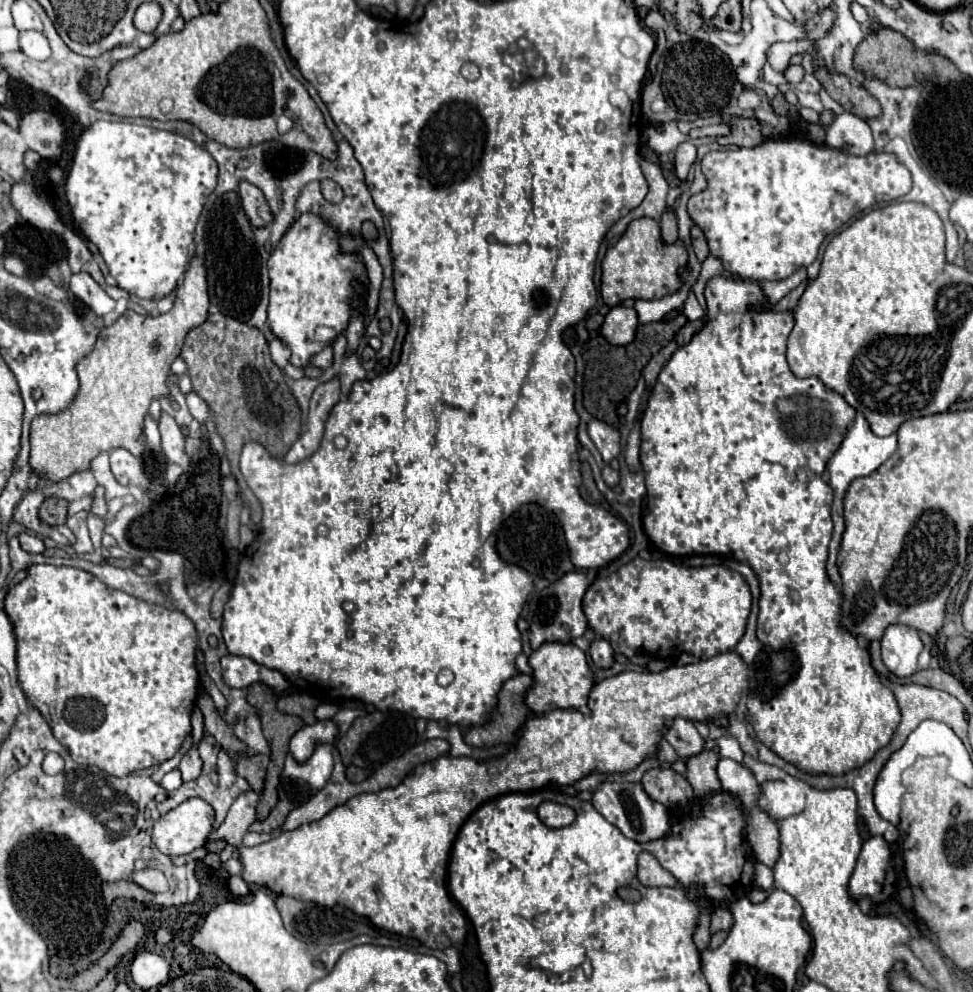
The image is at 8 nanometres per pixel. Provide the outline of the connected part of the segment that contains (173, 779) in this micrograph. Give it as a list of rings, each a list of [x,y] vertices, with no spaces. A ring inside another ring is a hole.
[[[172,769],[170,773],[166,773],[160,785],[162,785],[166,791],[174,791],[174,789],[178,789],[178,787],[182,785],[182,773],[180,773],[180,769]]]

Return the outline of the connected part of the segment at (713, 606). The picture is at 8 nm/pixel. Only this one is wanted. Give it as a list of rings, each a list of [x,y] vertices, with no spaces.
[[[640,557],[622,565],[608,577],[598,577],[584,595],[584,613],[588,625],[600,633],[616,653],[632,657],[636,653],[650,653],[652,658],[663,659],[663,652],[676,647],[694,653],[700,659],[710,659],[718,653],[734,649],[742,637],[750,613],[752,597],[742,575],[724,567],[682,567],[672,561],[644,561]]]

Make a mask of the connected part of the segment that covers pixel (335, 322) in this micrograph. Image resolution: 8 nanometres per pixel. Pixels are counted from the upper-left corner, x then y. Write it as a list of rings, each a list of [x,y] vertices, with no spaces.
[[[302,213],[274,247],[268,259],[268,273],[270,329],[290,347],[290,363],[296,367],[306,367],[310,357],[324,347],[320,343],[308,343],[306,335],[320,325],[332,327],[339,334],[346,331],[352,315],[358,313],[362,299],[356,295],[354,281],[368,289],[368,275],[362,255],[358,251],[344,253],[340,249],[340,231],[326,223],[322,215]]]

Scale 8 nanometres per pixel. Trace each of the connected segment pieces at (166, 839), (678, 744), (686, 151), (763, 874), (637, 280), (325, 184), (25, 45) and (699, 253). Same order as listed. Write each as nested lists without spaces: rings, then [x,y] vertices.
[[[186,799],[154,823],[152,841],[168,857],[186,855],[206,845],[212,819],[214,811],[206,801]]]
[[[678,717],[678,719],[674,719],[668,725],[666,739],[676,749],[676,753],[680,757],[690,757],[694,753],[700,753],[702,747],[704,747],[704,739],[696,731],[694,723],[688,721],[688,719],[684,719],[684,717]]]
[[[690,141],[678,145],[678,149],[676,149],[674,155],[674,172],[678,175],[678,179],[686,179],[688,169],[690,169],[690,165],[692,165],[694,161],[696,161],[696,147],[694,147]]]
[[[758,863],[758,873],[754,875],[754,887],[758,889],[772,889],[774,879],[772,879],[772,869],[766,867],[764,863]]]
[[[640,217],[630,221],[620,241],[608,249],[602,261],[602,299],[614,307],[624,299],[662,299],[680,287],[678,267],[686,263],[686,249],[680,241],[666,245],[660,235],[660,225],[654,219]]]
[[[330,179],[322,181],[322,195],[324,195],[324,199],[330,201],[330,203],[340,203],[342,197],[344,197],[340,185],[334,183],[334,181],[330,181]]]
[[[20,31],[20,49],[32,59],[48,59],[50,47],[42,31]]]
[[[694,225],[694,227],[690,229],[690,235],[692,235],[692,247],[694,247],[696,257],[698,257],[700,261],[704,261],[704,259],[706,259],[706,255],[708,255],[708,245],[706,245],[704,233]]]

